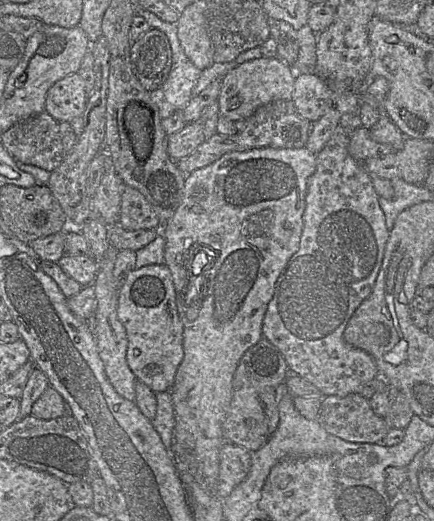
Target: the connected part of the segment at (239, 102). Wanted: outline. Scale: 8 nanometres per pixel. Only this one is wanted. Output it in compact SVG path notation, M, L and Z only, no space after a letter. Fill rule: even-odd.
M278 57L246 61L222 78L217 99L219 113L233 122L247 120L263 105L277 100L291 100L295 80L293 69Z

